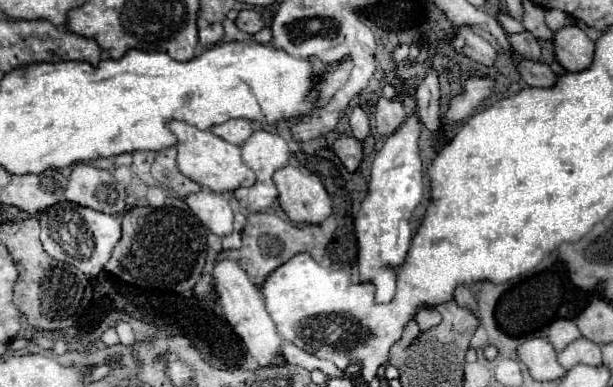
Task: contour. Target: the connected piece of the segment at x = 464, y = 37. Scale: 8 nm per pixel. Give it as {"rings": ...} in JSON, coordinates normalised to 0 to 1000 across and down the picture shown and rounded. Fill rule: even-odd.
{"rings":[[[746,70],[742,96],[736,101],[736,121],[742,127],[742,137],[755,137],[794,173],[801,173],[811,152],[811,132],[798,116],[798,106],[775,90],[768,70]]]}

